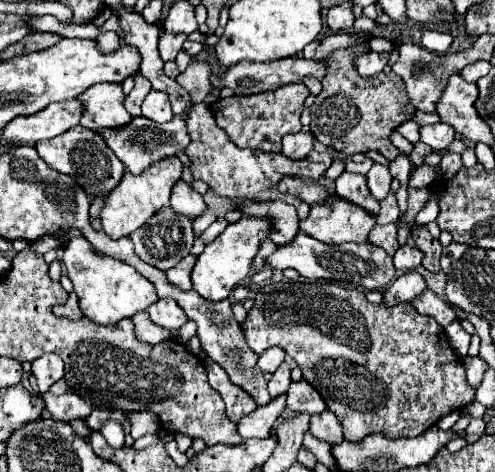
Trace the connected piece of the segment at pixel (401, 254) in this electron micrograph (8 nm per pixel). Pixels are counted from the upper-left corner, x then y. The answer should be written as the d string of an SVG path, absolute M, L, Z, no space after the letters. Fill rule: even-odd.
M403 245L403 247L397 249L393 259L395 259L395 269L397 271L411 271L411 269L421 265L423 251L419 251L417 247L411 247L411 245Z

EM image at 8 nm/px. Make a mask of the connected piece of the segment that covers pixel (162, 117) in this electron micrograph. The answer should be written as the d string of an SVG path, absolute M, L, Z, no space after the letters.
M151 89L143 101L143 115L149 117L155 123L165 123L169 119L173 119L171 113L171 105L169 105L169 97L163 91L155 91Z

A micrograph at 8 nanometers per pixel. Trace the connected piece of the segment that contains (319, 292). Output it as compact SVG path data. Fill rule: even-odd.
M279 281L259 289L243 331L255 353L279 345L295 359L305 379L339 417L345 439L351 443L373 433L385 433L385 437L417 437L431 425L437 425L443 415L467 407L475 399L475 387L467 385L463 359L449 345L445 329L433 317L417 313L411 303L393 307L383 303L375 305L367 301L363 291L343 287L335 281Z

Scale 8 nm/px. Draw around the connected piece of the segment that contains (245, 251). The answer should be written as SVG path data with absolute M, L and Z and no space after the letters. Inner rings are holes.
M241 217L237 223L231 223L213 243L207 243L203 253L197 257L197 263L191 273L193 289L207 301L223 301L229 297L231 289L247 279L253 257L259 253L263 239L269 237L271 219L265 217Z

